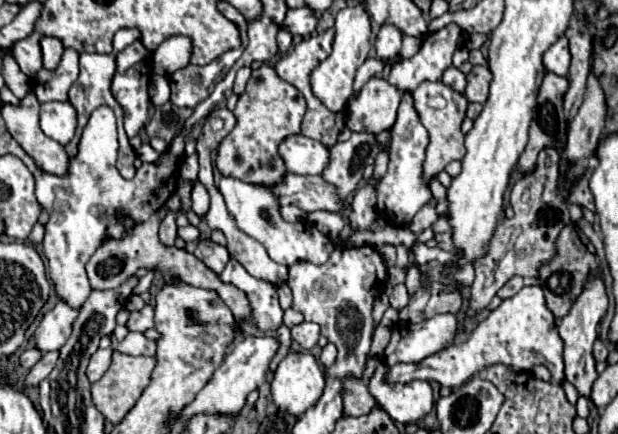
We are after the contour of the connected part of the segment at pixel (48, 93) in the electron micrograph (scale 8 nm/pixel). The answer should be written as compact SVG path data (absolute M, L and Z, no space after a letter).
M64 50L64 56L58 64L58 68L54 70L42 70L32 86L36 98L40 102L48 102L48 100L60 100L66 102L68 100L68 90L70 86L76 82L78 78L78 52L76 50Z

